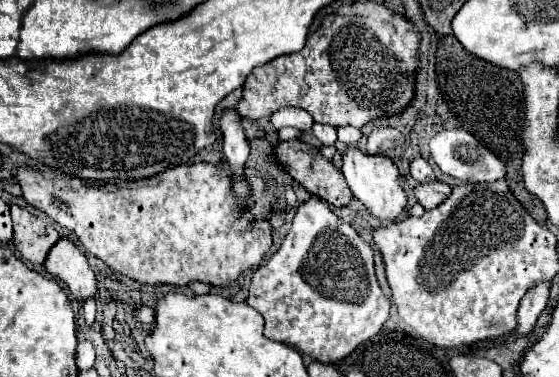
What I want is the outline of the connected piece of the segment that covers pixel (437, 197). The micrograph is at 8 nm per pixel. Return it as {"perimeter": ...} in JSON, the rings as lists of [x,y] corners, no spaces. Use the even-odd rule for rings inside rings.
{"perimeter":[[[440,180],[430,182],[430,184],[418,184],[418,186],[414,188],[416,200],[418,200],[426,210],[436,208],[438,204],[442,204],[442,202],[450,196],[450,192],[452,192],[452,186],[446,184],[446,182],[440,182]]]}

